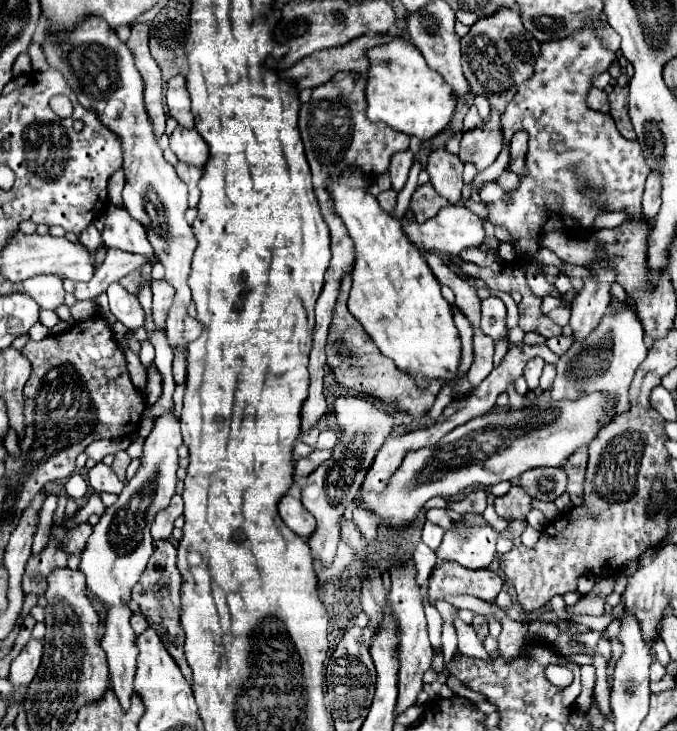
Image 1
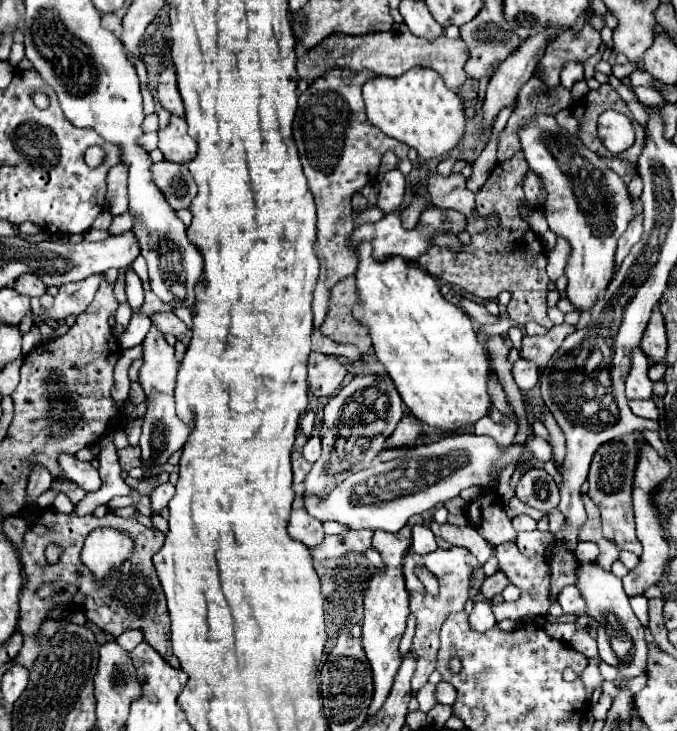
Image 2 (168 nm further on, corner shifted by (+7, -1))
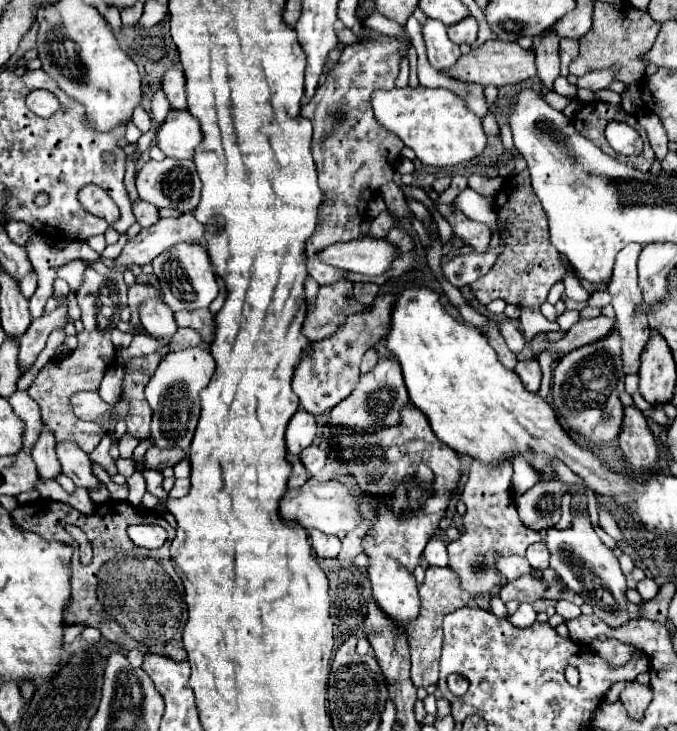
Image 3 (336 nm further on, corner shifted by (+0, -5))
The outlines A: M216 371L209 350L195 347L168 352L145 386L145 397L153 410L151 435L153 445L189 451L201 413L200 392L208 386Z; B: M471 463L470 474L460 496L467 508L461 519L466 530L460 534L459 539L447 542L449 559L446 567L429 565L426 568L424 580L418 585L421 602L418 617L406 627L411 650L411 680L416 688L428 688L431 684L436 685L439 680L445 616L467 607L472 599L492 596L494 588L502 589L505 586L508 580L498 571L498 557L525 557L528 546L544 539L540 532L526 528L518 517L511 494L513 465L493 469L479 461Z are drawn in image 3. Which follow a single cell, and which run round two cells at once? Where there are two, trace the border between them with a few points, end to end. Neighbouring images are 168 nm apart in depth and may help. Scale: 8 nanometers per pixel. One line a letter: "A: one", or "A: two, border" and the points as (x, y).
A: one
B: two, border (447, 566), (457, 576), (460, 588), (468, 592), (473, 598)

